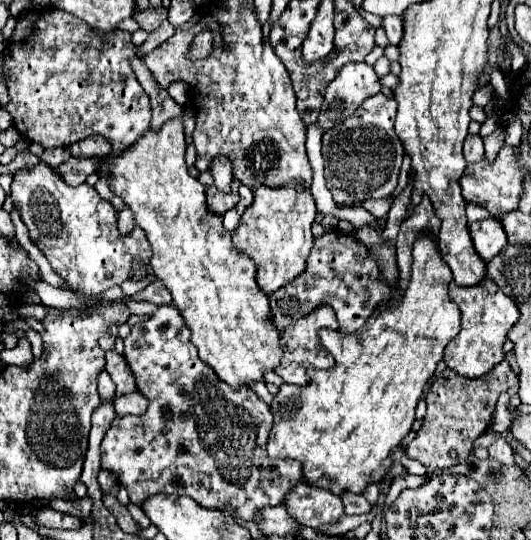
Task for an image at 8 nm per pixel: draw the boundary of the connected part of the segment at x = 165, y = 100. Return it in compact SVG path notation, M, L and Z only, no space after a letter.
M132 59L132 69L136 69L136 75L138 75L138 81L142 83L142 87L146 89L148 97L150 97L150 103L152 103L152 131L160 131L160 127L182 113L182 107L170 99L170 95L166 93L166 89L158 87L156 81L152 81L150 77L150 71L146 69L146 65L142 63L142 59Z

